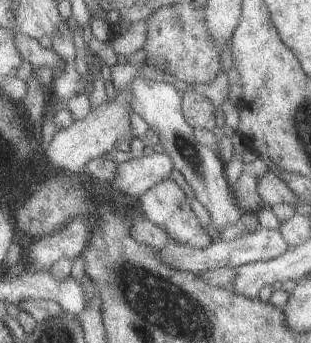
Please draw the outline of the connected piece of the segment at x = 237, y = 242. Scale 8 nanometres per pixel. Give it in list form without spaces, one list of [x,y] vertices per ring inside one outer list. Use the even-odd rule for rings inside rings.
[[[258,225],[254,231],[244,233],[244,235],[236,237],[234,241],[220,241],[220,239],[212,237],[212,243],[210,243],[206,249],[194,249],[194,247],[190,247],[190,245],[178,245],[178,243],[174,243],[174,245],[162,247],[158,253],[160,253],[160,261],[162,261],[162,263],[168,263],[168,265],[172,265],[172,267],[176,267],[176,269],[180,269],[180,271],[188,271],[188,273],[204,273],[204,271],[208,271],[208,269],[220,269],[220,267],[238,269],[238,267],[248,265],[248,263],[270,261],[270,259],[274,259],[274,257],[278,257],[278,255],[282,255],[282,253],[286,253],[288,249],[292,249],[292,247],[288,247],[288,243],[286,243],[284,237],[278,233],[278,229],[264,229],[264,227]]]

